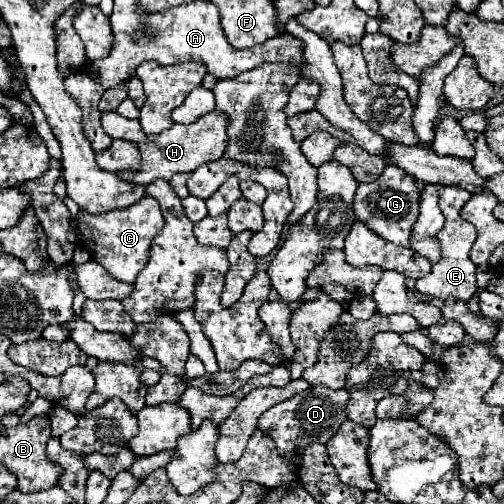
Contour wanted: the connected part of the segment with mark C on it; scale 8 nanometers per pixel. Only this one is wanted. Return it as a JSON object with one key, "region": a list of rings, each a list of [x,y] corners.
{"region":[[[142,197],[128,209],[116,209],[100,215],[80,211],[76,215],[78,247],[86,249],[94,261],[104,265],[112,277],[124,283],[134,283],[136,275],[146,267],[152,239],[160,233],[162,227],[164,215],[160,211],[160,203],[152,197]]]}

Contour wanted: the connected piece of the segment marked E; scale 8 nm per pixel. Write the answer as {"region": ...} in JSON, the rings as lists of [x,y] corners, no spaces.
{"region":[[[448,185],[440,187],[440,209],[442,209],[446,223],[436,237],[442,243],[442,259],[436,265],[432,265],[432,271],[426,277],[416,281],[416,289],[424,295],[432,295],[432,297],[440,297],[440,299],[454,297],[458,301],[468,301],[478,291],[476,265],[470,259],[470,249],[472,249],[472,243],[476,241],[476,227],[472,227],[472,223],[468,223],[460,217],[460,209],[470,197],[472,197],[472,193],[464,191],[462,187],[448,187]]]}

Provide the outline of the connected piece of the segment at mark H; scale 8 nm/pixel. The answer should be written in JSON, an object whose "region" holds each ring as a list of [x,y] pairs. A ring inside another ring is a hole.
{"region":[[[102,111],[102,127],[112,139],[128,139],[134,141],[140,147],[140,153],[144,157],[144,167],[140,167],[140,175],[136,179],[128,179],[132,183],[148,185],[154,179],[166,179],[170,181],[172,175],[176,173],[190,173],[202,163],[208,163],[212,159],[218,159],[224,155],[226,145],[228,145],[228,115],[220,111],[212,111],[208,115],[198,117],[190,125],[182,123],[172,123],[170,129],[158,133],[158,135],[146,135],[140,129],[138,119],[126,119],[118,115],[116,111]]]}

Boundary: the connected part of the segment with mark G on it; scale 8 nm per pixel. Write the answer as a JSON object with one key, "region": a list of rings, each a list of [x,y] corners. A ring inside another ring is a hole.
{"region":[[[386,165],[382,175],[374,183],[358,185],[358,191],[354,195],[356,217],[386,241],[406,247],[410,247],[408,239],[410,239],[412,223],[416,223],[418,203],[420,203],[420,191],[416,191],[416,179],[400,171],[400,167],[396,165]]]}

